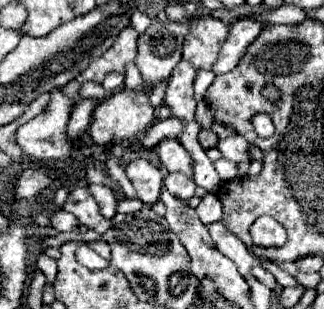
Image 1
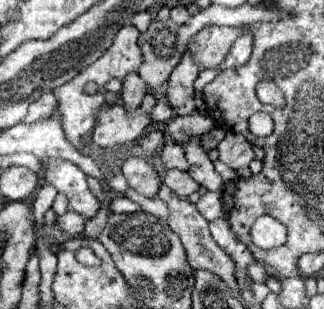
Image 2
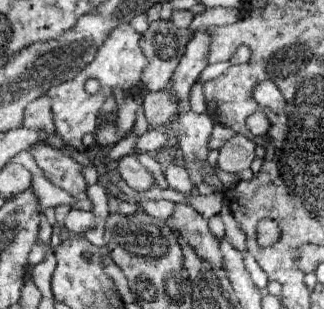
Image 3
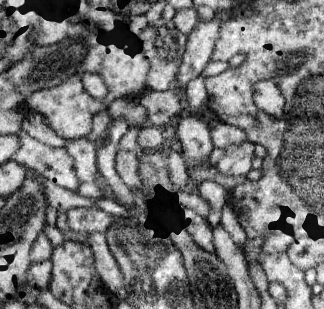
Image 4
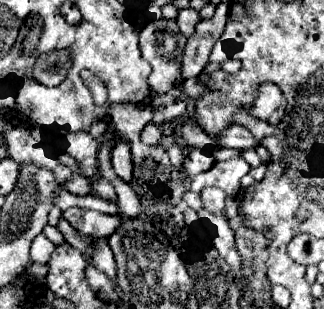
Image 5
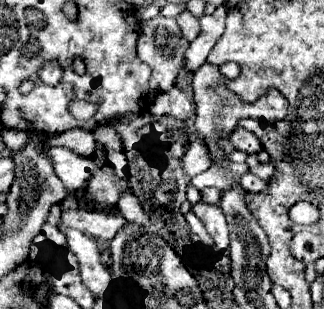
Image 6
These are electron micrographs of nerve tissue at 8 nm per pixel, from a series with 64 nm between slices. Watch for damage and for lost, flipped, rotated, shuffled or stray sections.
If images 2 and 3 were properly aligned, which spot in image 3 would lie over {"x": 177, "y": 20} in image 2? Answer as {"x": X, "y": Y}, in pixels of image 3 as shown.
{"x": 177, "y": 20}

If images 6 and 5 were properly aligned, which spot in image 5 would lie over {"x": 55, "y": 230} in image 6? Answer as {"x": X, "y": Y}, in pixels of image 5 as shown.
{"x": 55, "y": 230}

